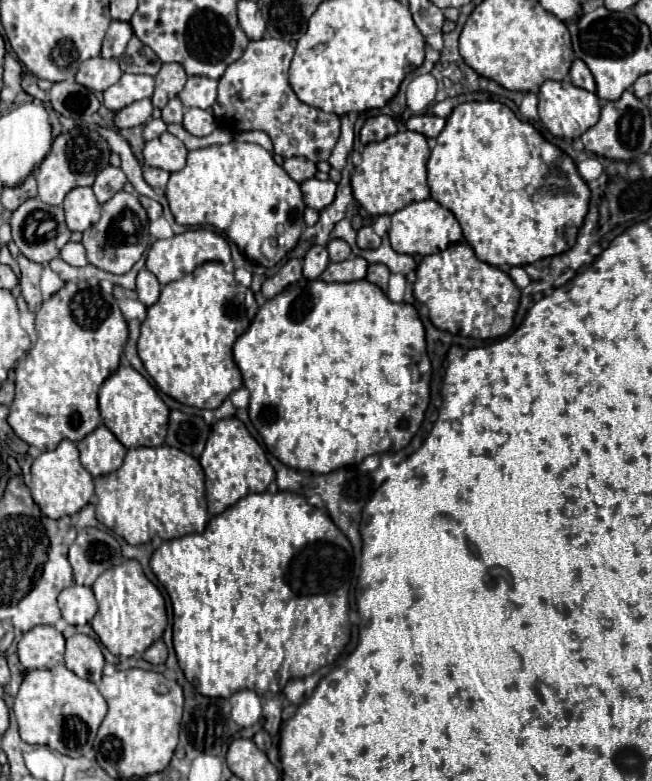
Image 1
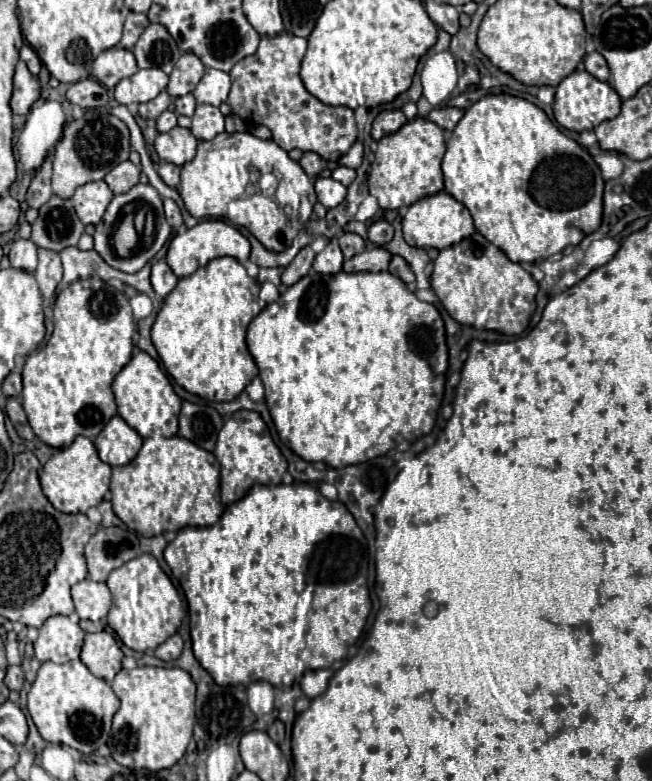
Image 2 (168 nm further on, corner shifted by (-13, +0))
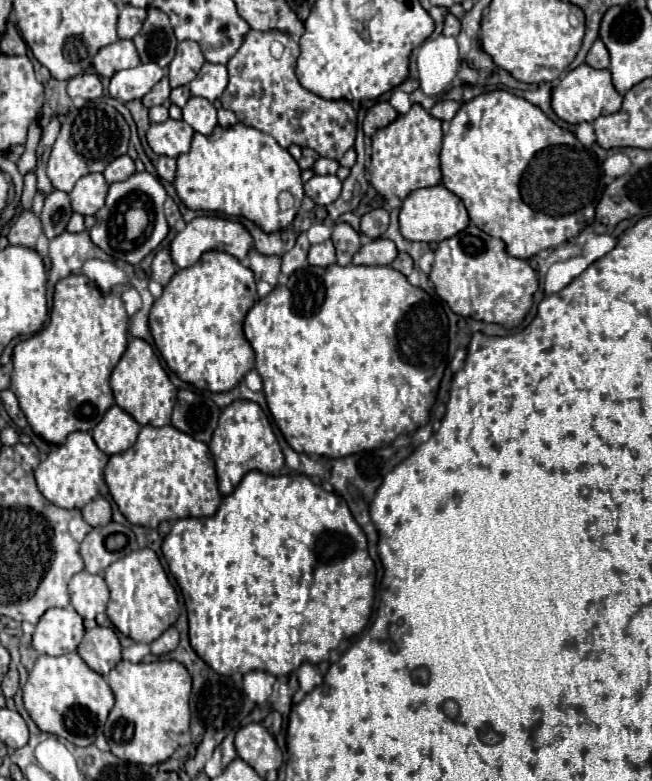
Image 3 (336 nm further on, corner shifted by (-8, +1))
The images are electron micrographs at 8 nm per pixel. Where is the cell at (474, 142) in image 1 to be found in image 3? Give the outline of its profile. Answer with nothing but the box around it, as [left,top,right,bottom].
[441,90,605,260]

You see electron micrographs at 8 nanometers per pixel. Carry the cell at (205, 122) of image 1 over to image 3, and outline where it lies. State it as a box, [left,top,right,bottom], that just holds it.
[183,96,217,134]

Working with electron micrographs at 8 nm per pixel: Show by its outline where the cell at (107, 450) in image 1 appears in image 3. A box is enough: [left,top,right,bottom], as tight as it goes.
[93,404,141,456]

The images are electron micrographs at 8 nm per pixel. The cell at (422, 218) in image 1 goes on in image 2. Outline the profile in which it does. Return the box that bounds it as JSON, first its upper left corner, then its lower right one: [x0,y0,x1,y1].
[402,191,476,249]

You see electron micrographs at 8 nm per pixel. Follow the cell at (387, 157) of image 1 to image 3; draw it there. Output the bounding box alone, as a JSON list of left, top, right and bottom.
[371,104,441,200]

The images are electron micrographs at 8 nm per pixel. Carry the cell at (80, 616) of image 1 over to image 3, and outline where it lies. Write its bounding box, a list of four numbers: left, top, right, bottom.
[69,570,109,620]

